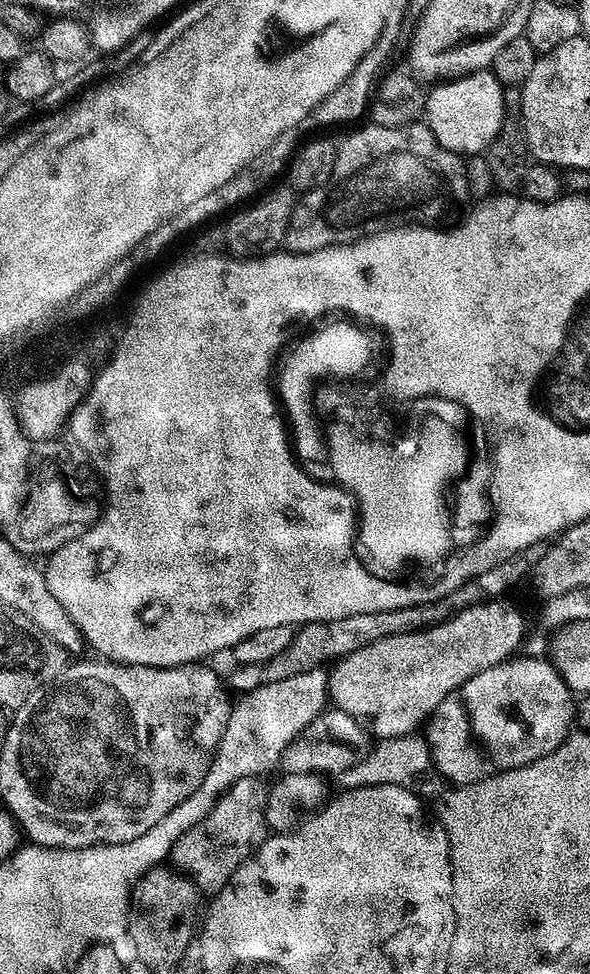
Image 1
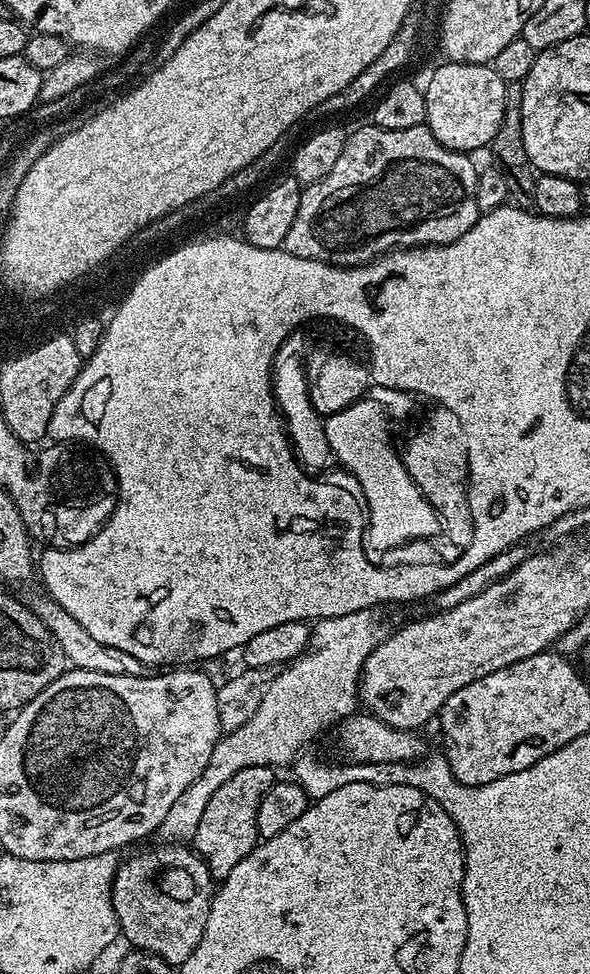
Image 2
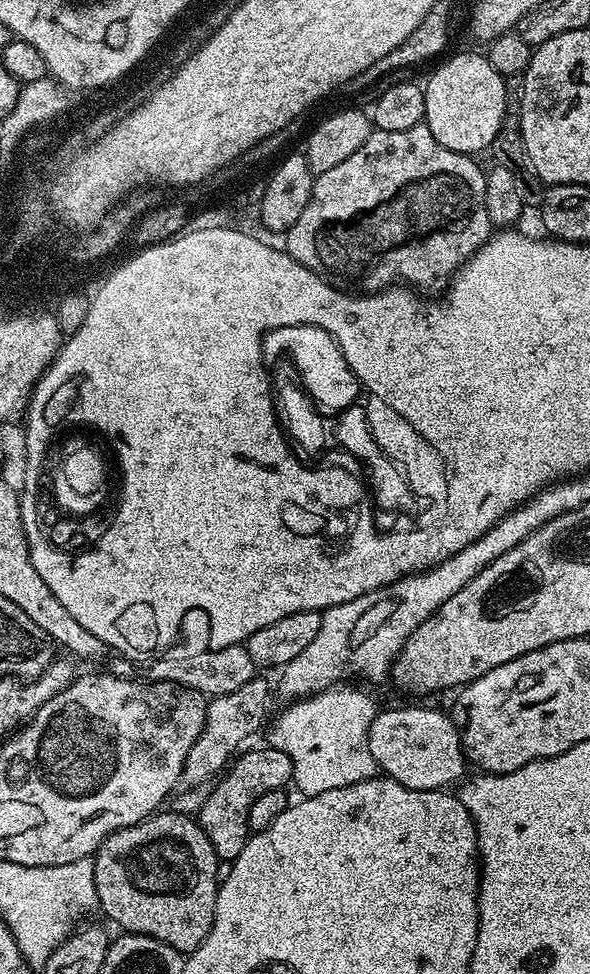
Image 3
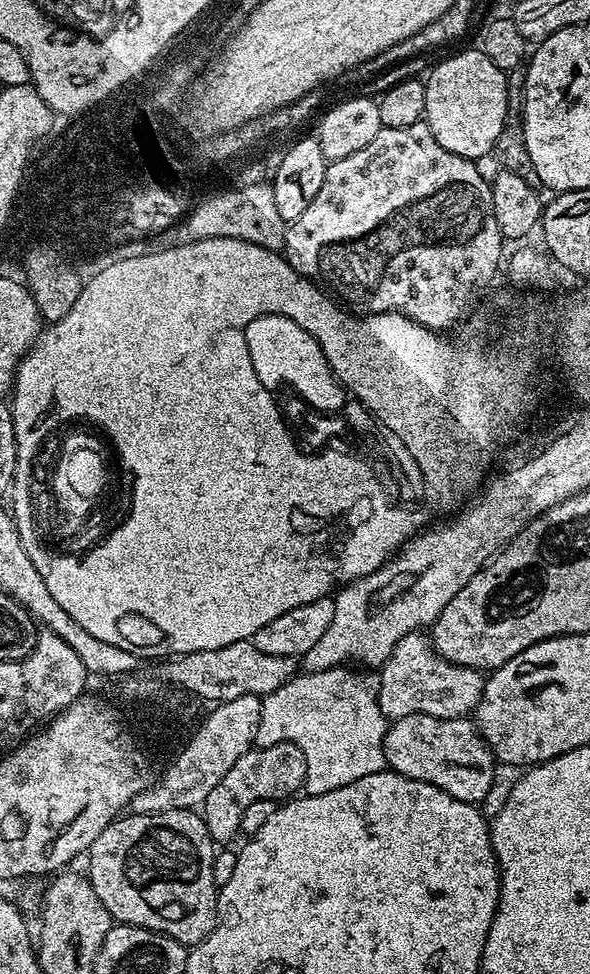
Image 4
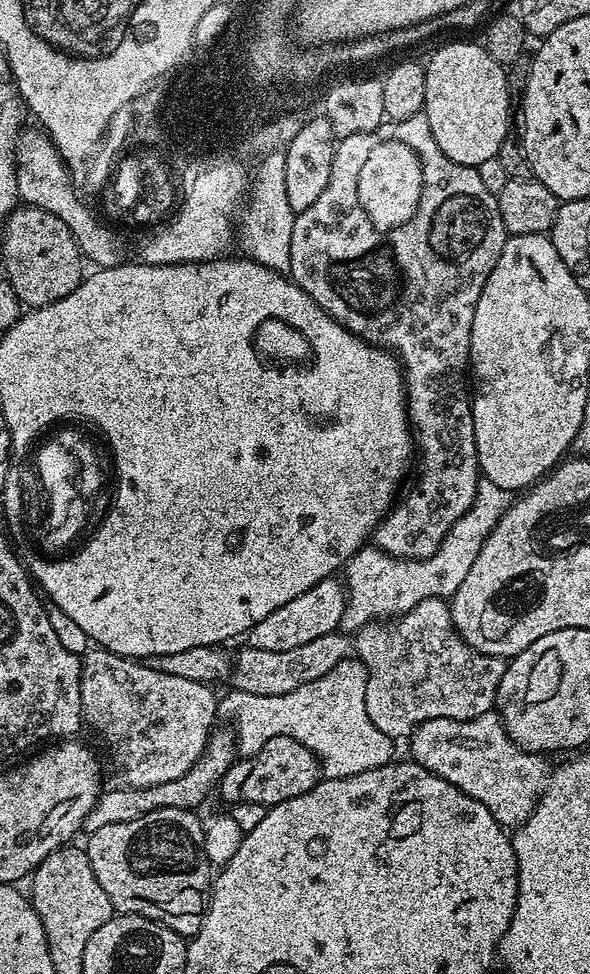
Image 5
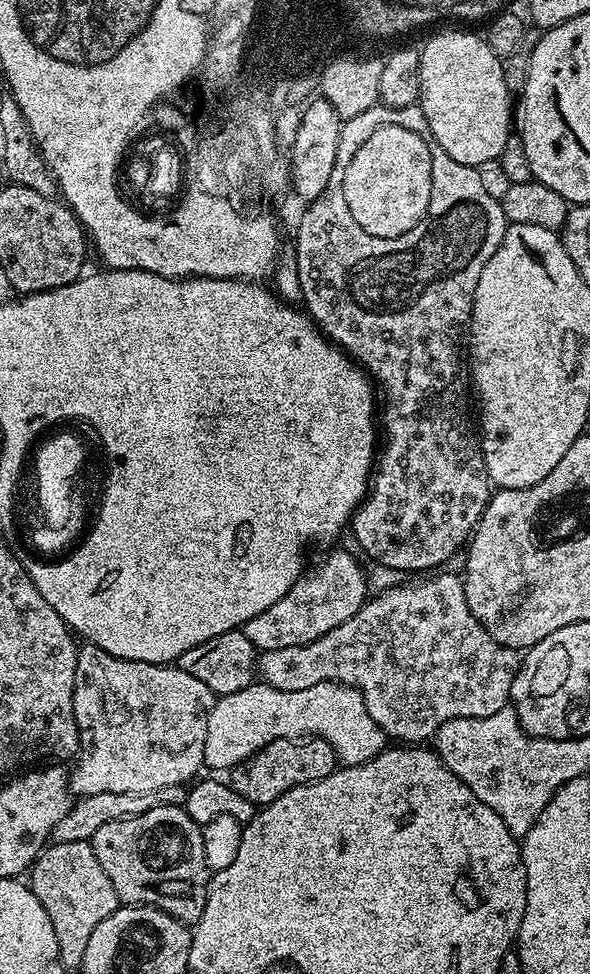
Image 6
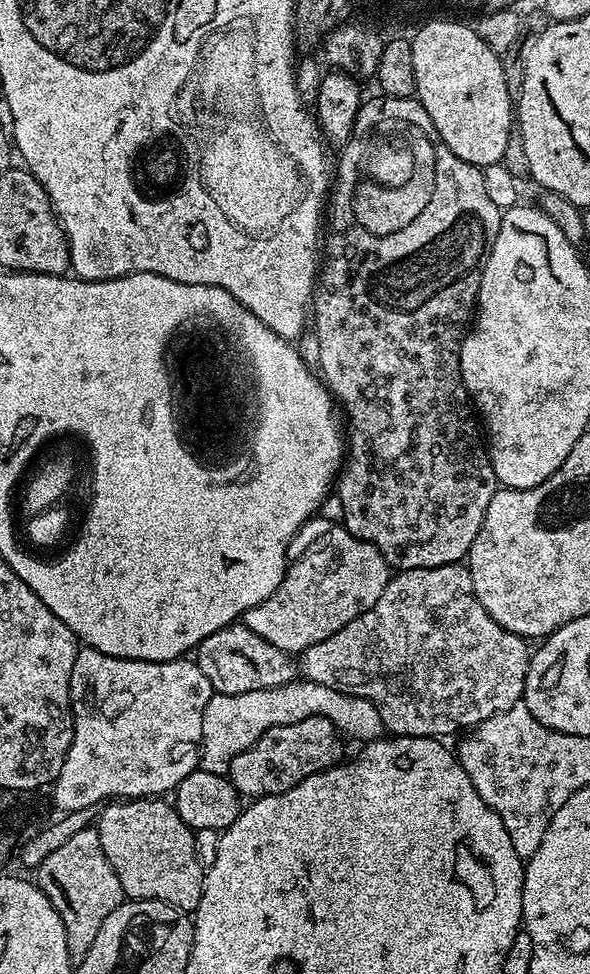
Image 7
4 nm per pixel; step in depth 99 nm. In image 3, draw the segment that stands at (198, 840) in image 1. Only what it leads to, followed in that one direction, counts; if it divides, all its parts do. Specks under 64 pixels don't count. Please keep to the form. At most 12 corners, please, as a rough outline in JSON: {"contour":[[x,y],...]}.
{"contour":[[241,751],[211,785],[200,828],[225,862],[242,854],[250,806],[292,780],[290,754]]}

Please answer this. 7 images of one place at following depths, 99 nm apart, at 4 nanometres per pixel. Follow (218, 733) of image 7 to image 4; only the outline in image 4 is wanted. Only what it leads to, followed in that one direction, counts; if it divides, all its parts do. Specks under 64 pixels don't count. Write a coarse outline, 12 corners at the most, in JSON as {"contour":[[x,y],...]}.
{"contour":[[351,667],[262,700],[255,747],[306,754],[309,796],[385,771],[382,724]]}

